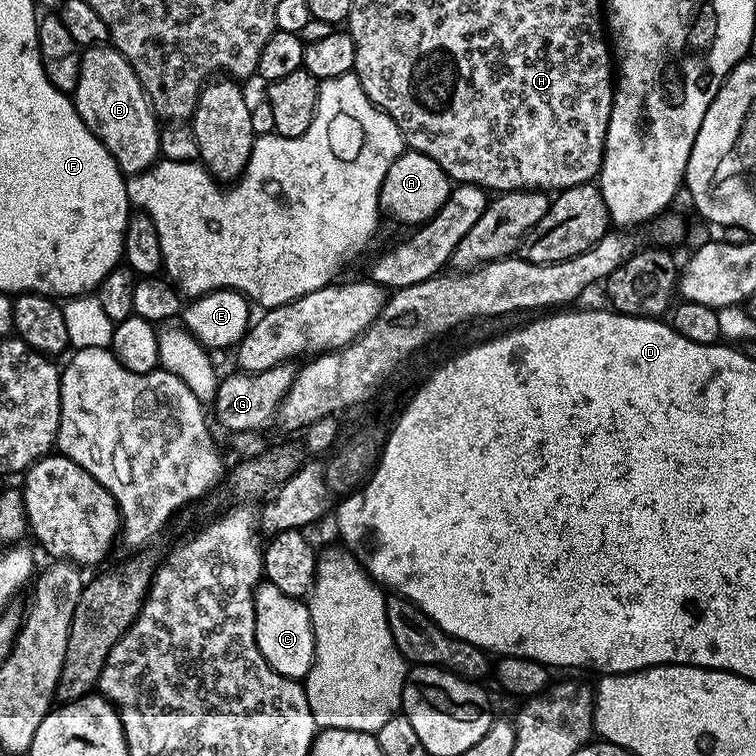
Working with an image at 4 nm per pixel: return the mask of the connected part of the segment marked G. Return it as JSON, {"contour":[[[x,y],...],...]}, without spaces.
{"contour":[[[289,362],[270,366],[270,370],[261,372],[233,371],[233,376],[224,376],[216,391],[214,409],[220,424],[235,434],[256,434],[268,423],[277,419],[280,403],[286,398],[297,374],[297,365]]]}

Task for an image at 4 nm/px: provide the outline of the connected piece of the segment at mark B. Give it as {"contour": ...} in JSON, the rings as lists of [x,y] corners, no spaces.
{"contour":[[[97,46],[83,53],[74,103],[82,122],[104,143],[121,172],[144,172],[161,159],[161,121],[128,60],[115,48]]]}

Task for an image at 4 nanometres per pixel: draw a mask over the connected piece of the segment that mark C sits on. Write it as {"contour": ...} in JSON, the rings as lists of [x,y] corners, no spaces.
{"contour":[[[261,582],[254,594],[256,645],[266,662],[278,674],[291,680],[303,681],[314,658],[314,634],[308,605],[303,599],[282,594],[278,586]]]}

